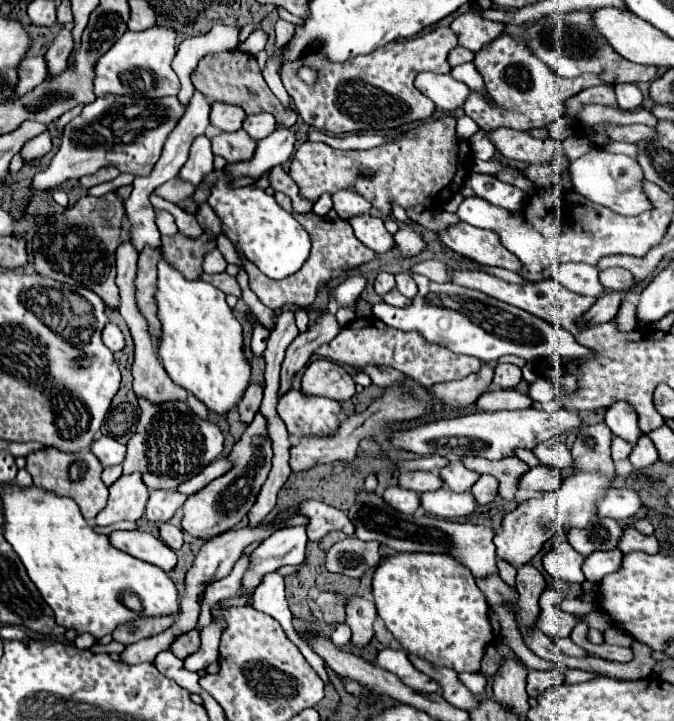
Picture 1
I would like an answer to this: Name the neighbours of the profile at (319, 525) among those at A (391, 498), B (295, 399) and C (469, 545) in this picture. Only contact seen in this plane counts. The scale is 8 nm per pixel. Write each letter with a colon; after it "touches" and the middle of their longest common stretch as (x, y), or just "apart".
A: apart
B: apart
C: touches (351, 522)

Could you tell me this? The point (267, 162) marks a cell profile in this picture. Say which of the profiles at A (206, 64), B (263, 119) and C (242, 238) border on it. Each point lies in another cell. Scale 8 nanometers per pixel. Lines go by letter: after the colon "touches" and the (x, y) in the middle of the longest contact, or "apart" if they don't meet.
A: touches (284, 126)
B: touches (267, 135)
C: touches (229, 173)

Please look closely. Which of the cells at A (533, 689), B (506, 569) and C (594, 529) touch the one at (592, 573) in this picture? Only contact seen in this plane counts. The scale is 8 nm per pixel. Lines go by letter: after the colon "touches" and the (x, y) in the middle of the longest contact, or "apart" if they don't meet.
A: apart
B: apart
C: touches (600, 550)

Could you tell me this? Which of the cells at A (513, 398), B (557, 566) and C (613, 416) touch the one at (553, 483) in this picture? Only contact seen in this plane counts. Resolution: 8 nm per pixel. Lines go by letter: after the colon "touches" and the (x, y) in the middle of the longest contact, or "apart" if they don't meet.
A: apart
B: apart
C: apart

